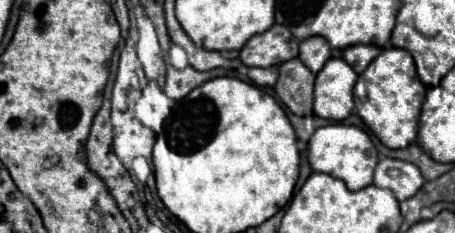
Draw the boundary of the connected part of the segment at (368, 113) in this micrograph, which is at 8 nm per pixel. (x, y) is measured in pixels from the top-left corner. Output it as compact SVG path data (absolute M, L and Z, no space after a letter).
M387 48L358 76L354 87L355 111L385 146L407 148L417 138L417 124L427 86L419 80L415 62L407 50Z

